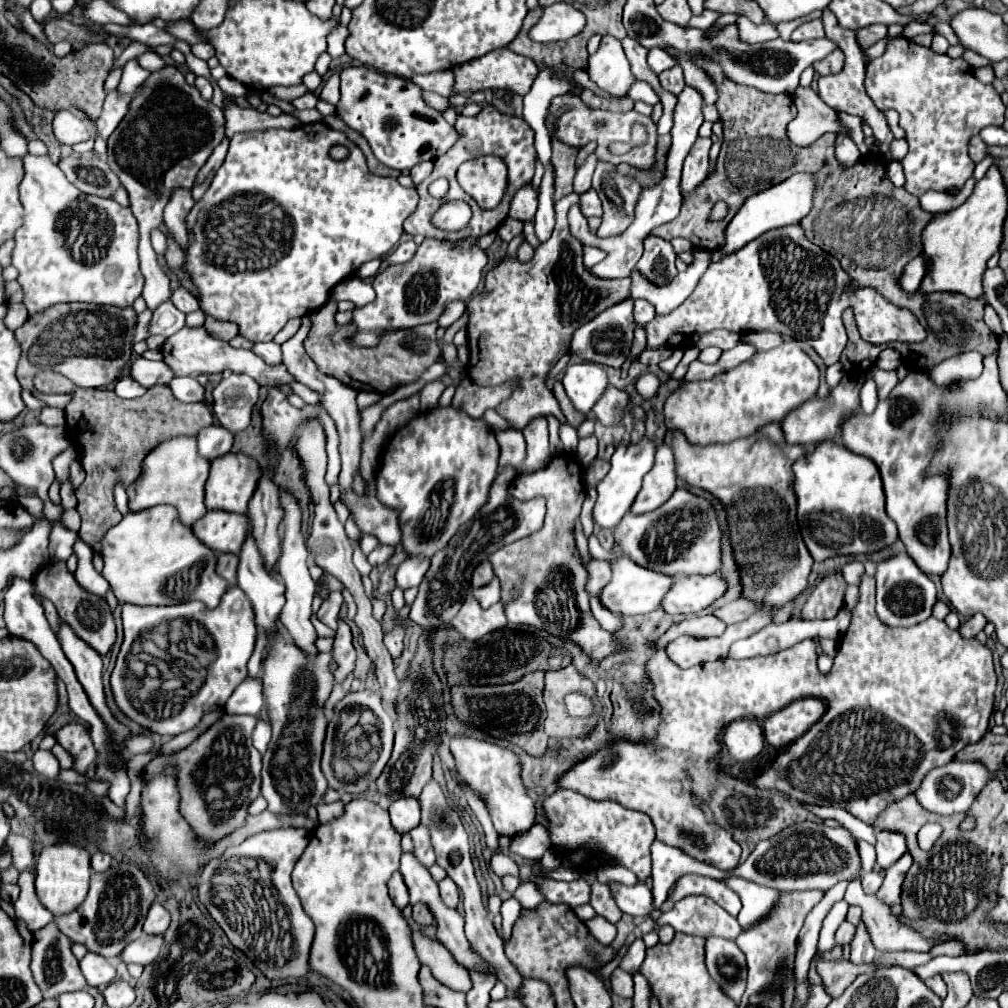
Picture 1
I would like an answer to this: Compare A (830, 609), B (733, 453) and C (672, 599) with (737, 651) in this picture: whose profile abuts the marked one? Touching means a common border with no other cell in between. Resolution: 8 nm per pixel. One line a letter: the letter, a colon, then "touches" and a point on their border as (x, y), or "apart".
A: touches (823, 618)
B: touches (756, 632)
C: apart

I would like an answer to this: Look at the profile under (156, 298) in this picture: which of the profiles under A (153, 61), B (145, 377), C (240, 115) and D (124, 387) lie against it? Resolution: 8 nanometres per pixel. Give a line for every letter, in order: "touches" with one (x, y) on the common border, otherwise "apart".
A: touches (159, 69)
B: apart
C: touches (224, 124)
D: apart

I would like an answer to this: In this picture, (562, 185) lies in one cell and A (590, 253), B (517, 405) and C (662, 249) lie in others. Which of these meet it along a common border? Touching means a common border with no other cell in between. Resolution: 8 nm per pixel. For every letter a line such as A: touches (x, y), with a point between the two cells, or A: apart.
A: apart
B: touches (564, 195)
C: apart

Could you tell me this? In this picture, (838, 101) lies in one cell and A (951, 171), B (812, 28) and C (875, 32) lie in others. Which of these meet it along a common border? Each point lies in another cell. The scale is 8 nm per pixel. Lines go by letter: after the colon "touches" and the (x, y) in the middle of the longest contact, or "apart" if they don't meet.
A: touches (866, 90)
B: touches (823, 27)
C: touches (858, 42)

